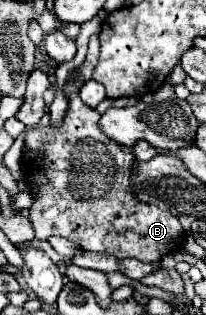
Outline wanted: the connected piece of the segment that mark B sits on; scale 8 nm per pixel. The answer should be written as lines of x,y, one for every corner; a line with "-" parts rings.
66,84
64,94
68,96
68,110
60,128
40,128
26,134
26,148
32,150
34,158
30,162
32,178
36,180
38,192
34,194
34,204
30,208
30,220
38,240
48,240
50,236
62,236
72,240
78,248
88,252
106,252
116,258
136,258
146,264
156,264
162,256
182,250
184,247
184,230
178,218
174,218
168,210
160,210
158,206
142,204
130,186
132,168
136,158
128,146
120,146
110,140
100,130
100,114
90,106
84,106
78,96
78,86

